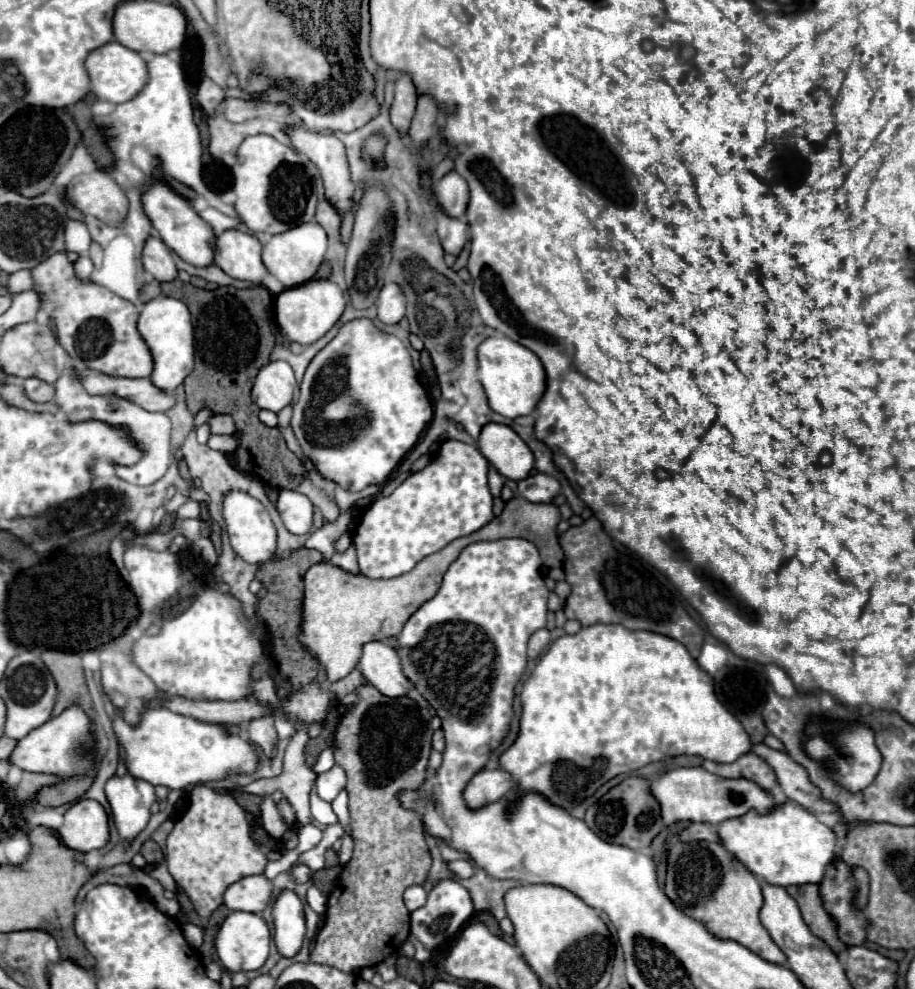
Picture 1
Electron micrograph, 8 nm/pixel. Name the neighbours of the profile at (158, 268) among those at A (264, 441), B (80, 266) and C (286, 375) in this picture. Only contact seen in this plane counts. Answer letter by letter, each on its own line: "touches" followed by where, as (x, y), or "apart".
A: touches (168, 281)
B: apart
C: apart

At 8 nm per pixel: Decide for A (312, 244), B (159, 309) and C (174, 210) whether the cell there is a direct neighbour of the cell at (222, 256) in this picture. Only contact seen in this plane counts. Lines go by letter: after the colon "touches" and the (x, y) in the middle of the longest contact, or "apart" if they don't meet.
A: touches (263, 262)
B: apart
C: touches (214, 249)

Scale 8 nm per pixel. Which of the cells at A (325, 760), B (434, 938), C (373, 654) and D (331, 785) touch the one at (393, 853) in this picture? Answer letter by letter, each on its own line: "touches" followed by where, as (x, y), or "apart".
A: touches (333, 755)
B: touches (409, 923)
C: touches (384, 694)
D: touches (344, 772)

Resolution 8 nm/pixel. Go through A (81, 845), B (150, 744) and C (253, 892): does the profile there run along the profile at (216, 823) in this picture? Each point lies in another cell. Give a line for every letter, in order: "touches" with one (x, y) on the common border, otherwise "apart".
A: apart
B: touches (197, 784)
C: touches (238, 880)

